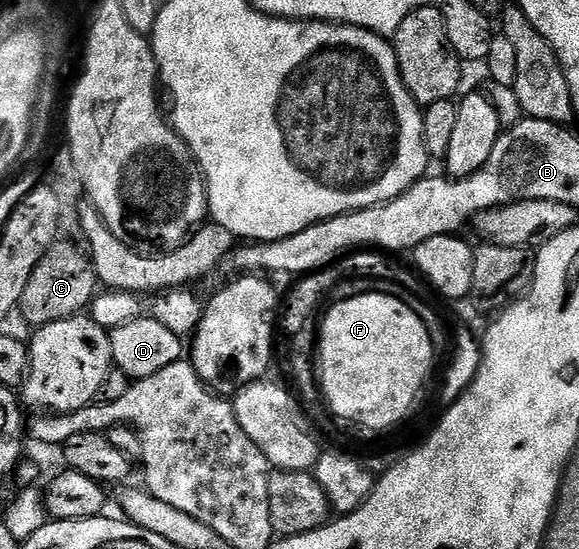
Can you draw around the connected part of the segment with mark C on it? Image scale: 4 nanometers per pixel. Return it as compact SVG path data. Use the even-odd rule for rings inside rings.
M62 238L43 254L32 270L32 276L24 286L20 313L33 326L60 322L69 316L85 313L99 288L98 276L94 273L89 255L83 249L81 252L72 241Z

